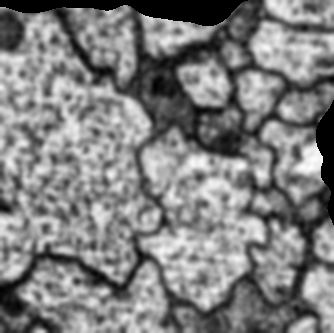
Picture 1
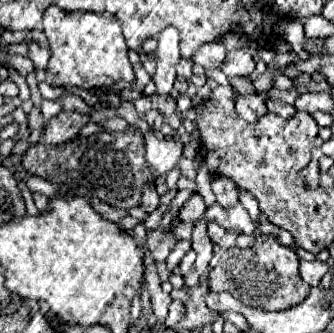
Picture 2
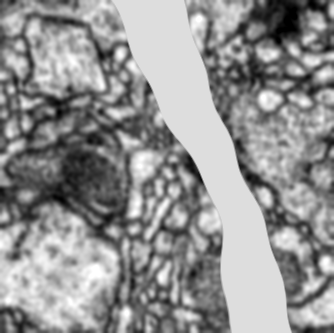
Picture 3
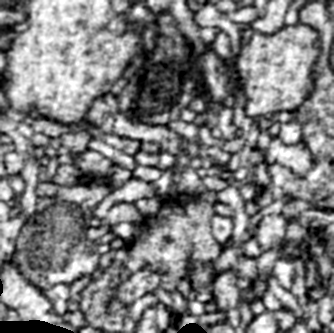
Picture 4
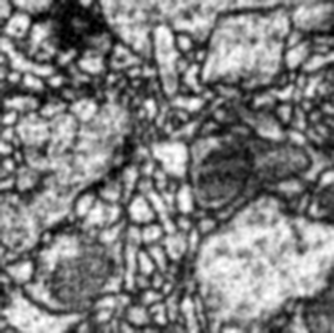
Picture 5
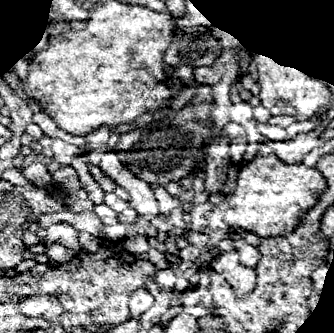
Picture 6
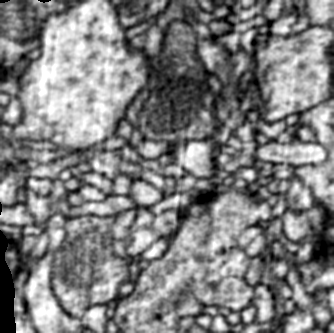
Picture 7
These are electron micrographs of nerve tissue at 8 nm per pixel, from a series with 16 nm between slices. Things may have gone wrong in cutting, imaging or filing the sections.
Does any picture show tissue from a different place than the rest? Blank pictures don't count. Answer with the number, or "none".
1

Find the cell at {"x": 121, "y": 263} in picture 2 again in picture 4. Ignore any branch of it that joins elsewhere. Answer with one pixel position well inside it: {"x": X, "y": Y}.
{"x": 75, "y": 47}

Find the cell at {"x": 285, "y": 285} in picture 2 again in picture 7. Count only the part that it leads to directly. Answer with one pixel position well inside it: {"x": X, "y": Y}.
{"x": 85, "y": 273}

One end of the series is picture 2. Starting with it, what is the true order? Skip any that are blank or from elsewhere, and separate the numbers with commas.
2, 7, 5, 3, 6, 4

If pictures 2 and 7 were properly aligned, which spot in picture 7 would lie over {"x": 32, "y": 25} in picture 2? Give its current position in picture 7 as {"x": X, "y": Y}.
{"x": 313, "y": 16}

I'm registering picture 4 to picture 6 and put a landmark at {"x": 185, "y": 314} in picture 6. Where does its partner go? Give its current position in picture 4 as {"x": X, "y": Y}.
{"x": 266, "y": 216}

